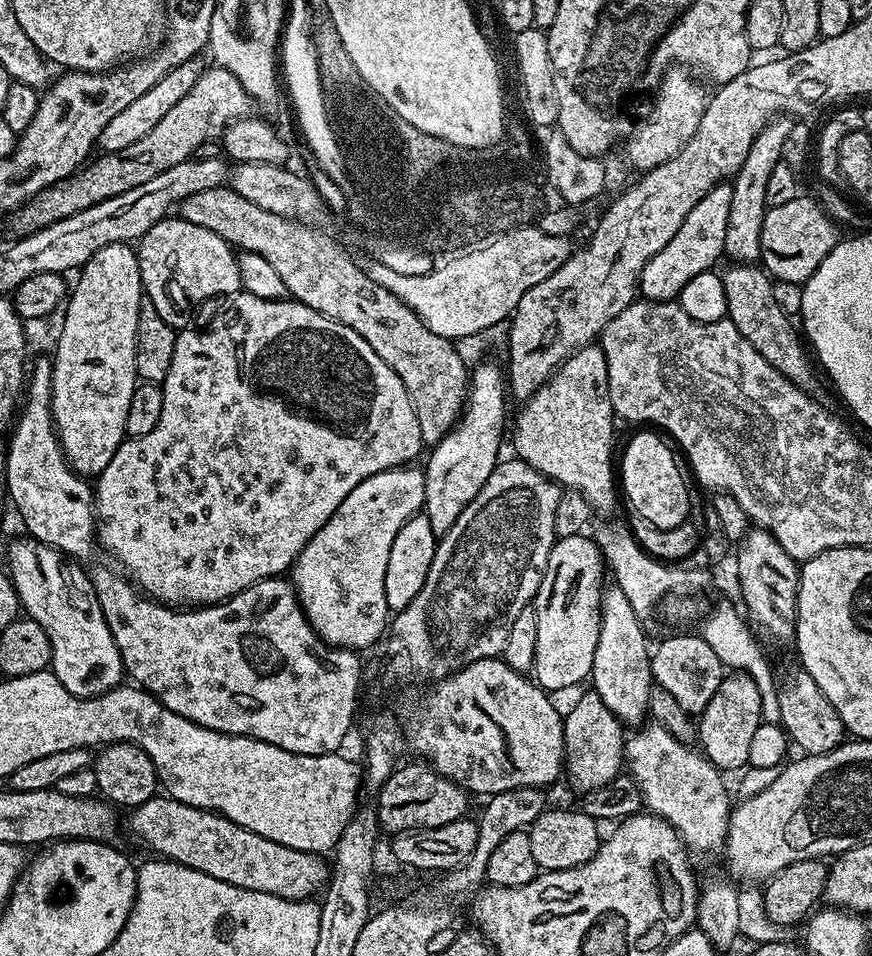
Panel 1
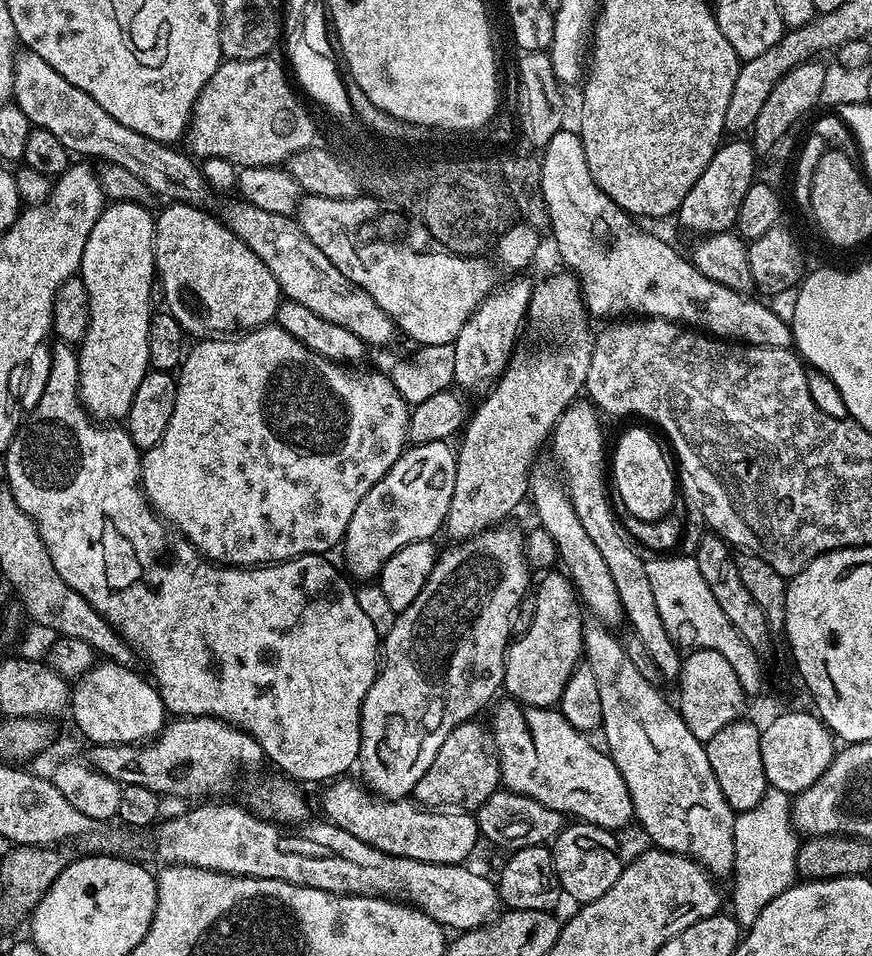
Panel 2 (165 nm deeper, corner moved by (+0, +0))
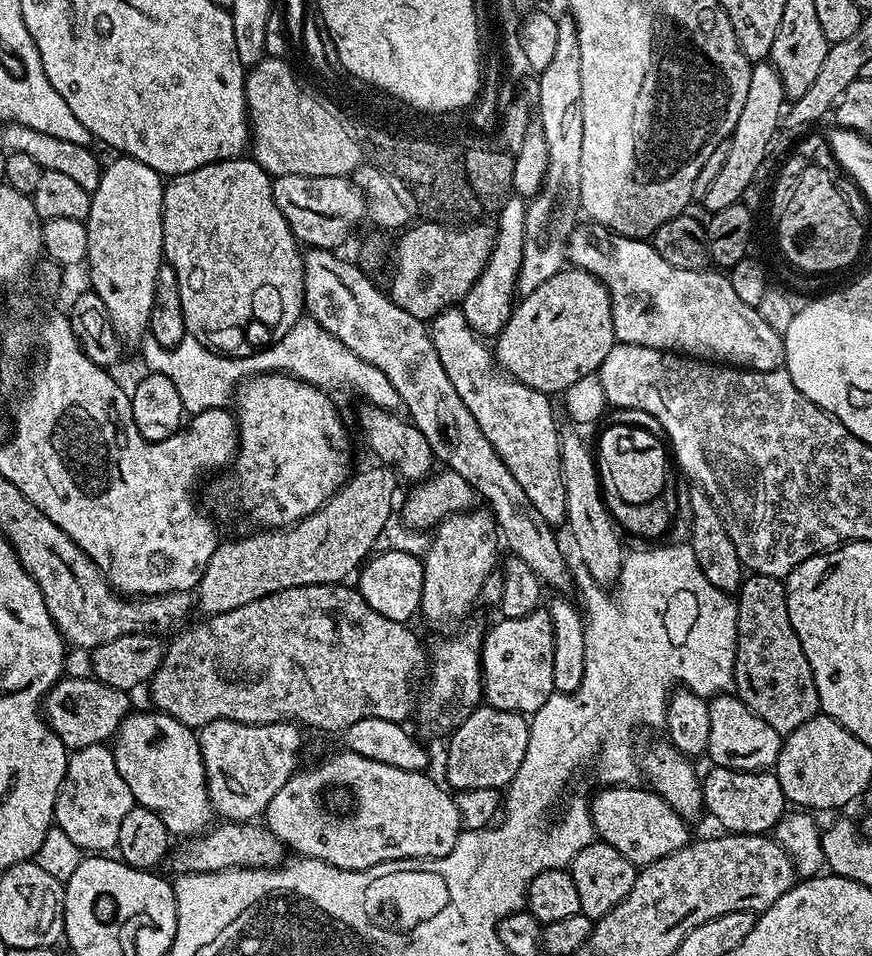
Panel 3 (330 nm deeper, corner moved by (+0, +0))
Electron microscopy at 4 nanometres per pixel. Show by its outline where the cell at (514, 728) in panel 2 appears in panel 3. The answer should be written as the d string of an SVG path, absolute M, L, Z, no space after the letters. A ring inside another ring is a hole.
M604 786L590 800L595 835L637 866L658 862L658 858L666 858L666 854L674 854L690 842L689 821L683 820L659 794L640 787Z

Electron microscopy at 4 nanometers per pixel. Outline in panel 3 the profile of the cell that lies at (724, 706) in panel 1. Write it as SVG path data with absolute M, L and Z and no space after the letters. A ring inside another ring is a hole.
M715 766L709 769L702 776L704 807L707 815L712 815L724 827L721 829L732 834L745 832L747 836L759 836L771 833L786 815L786 801L775 771L743 772Z

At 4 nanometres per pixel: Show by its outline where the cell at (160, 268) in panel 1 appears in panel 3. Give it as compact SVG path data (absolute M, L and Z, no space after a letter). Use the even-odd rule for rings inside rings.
M237 158L173 176L164 186L164 260L174 270L178 290L182 290L188 336L222 356L243 358L269 348L305 311L302 248L274 202L272 181L258 161Z

